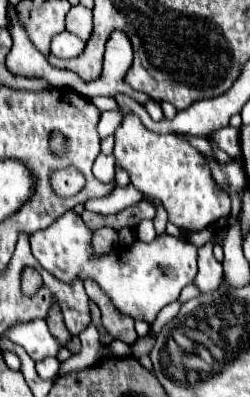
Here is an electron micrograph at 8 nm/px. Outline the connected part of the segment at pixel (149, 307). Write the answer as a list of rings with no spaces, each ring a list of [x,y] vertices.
[[[70,211],[64,213],[58,221],[54,221],[48,229],[36,231],[30,237],[32,255],[48,273],[52,273],[60,281],[74,281],[78,277],[94,279],[108,293],[114,305],[124,315],[130,315],[134,319],[152,323],[160,309],[176,301],[180,291],[194,281],[194,273],[198,273],[194,261],[196,247],[184,239],[164,233],[152,243],[136,241],[126,251],[116,249],[110,255],[96,257],[90,249],[90,237],[92,231],[86,227],[82,217]]]

